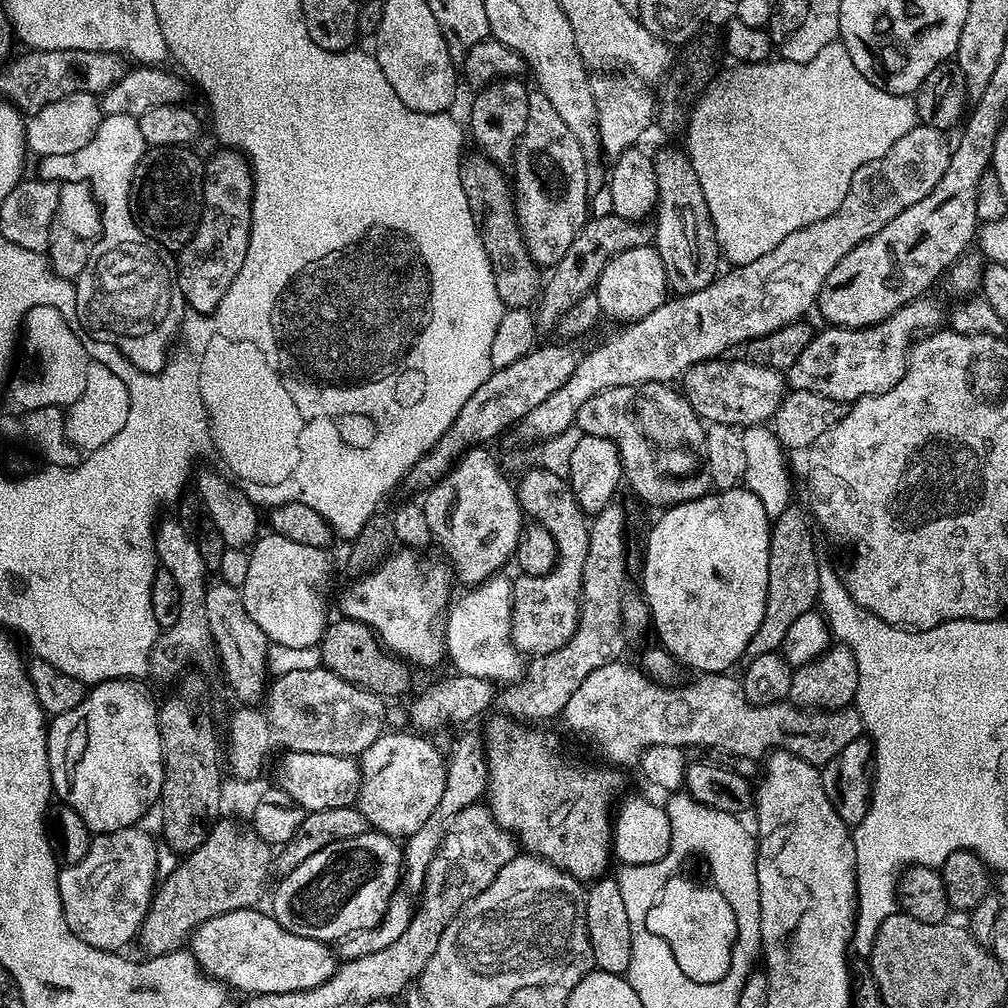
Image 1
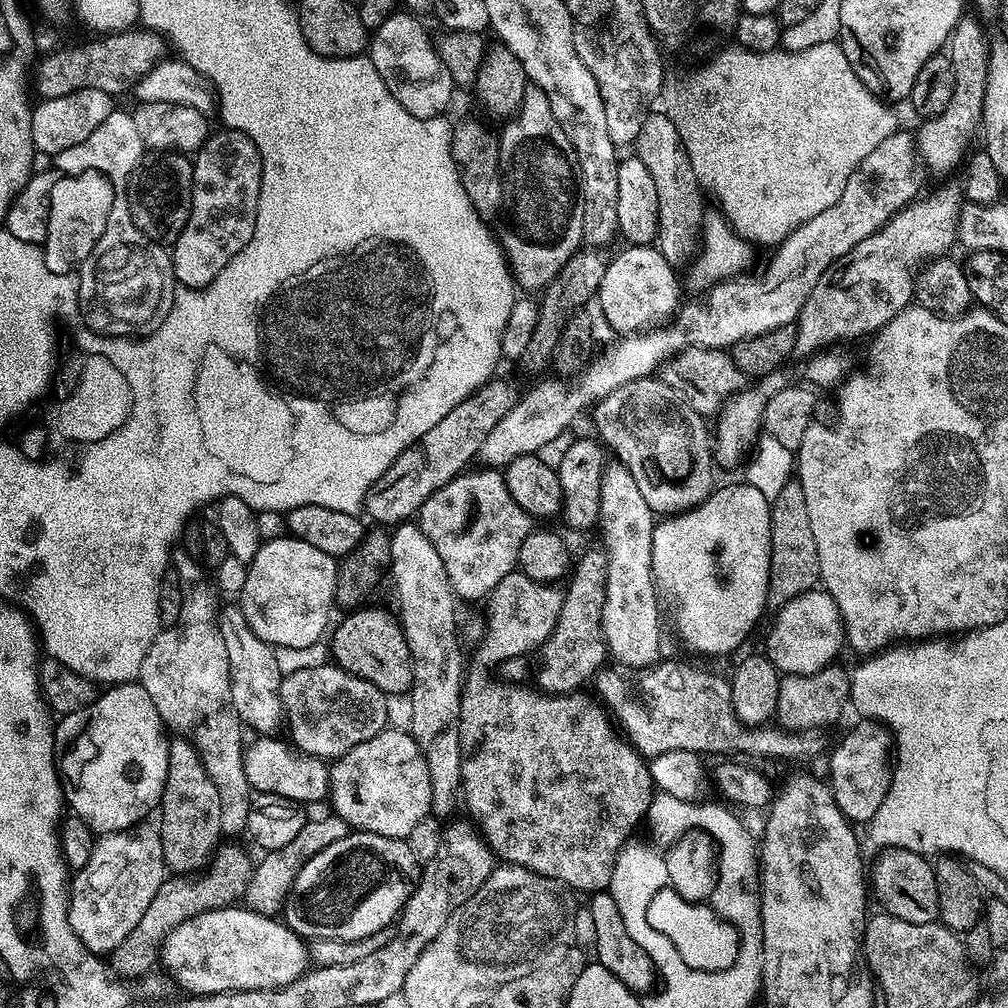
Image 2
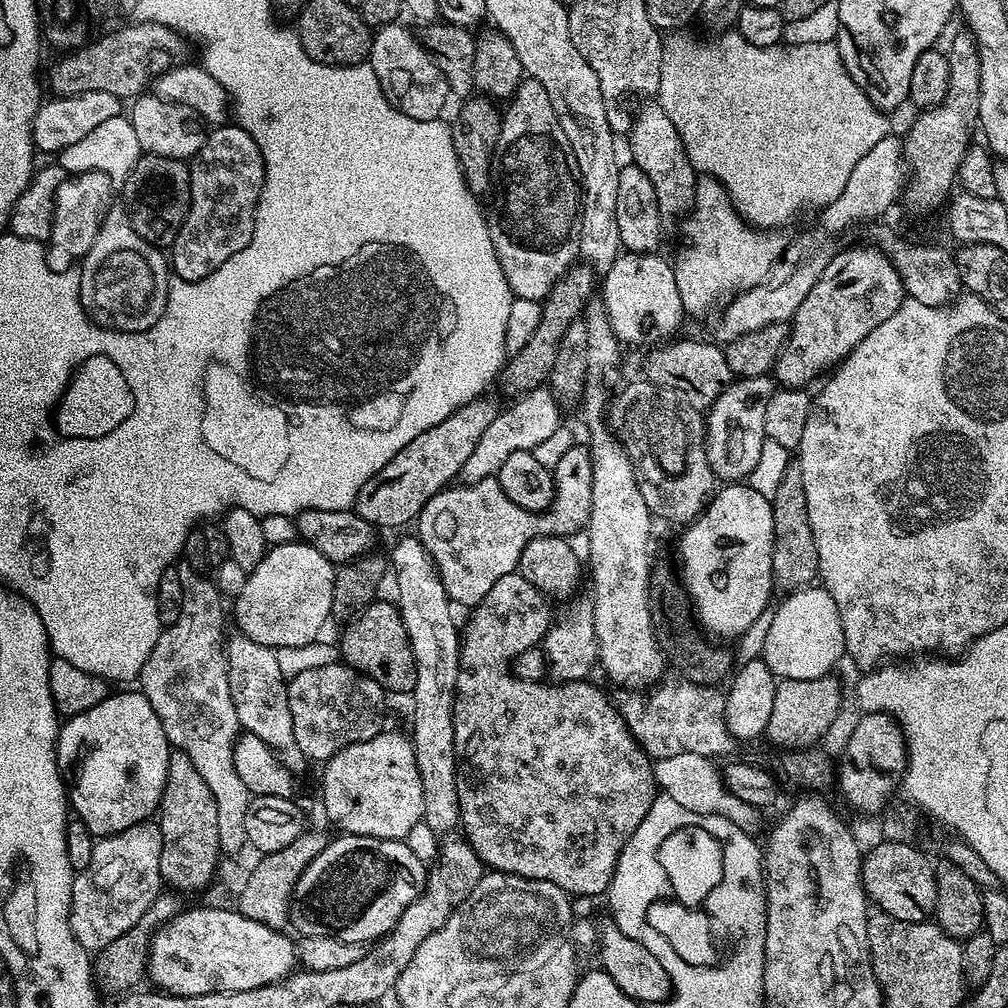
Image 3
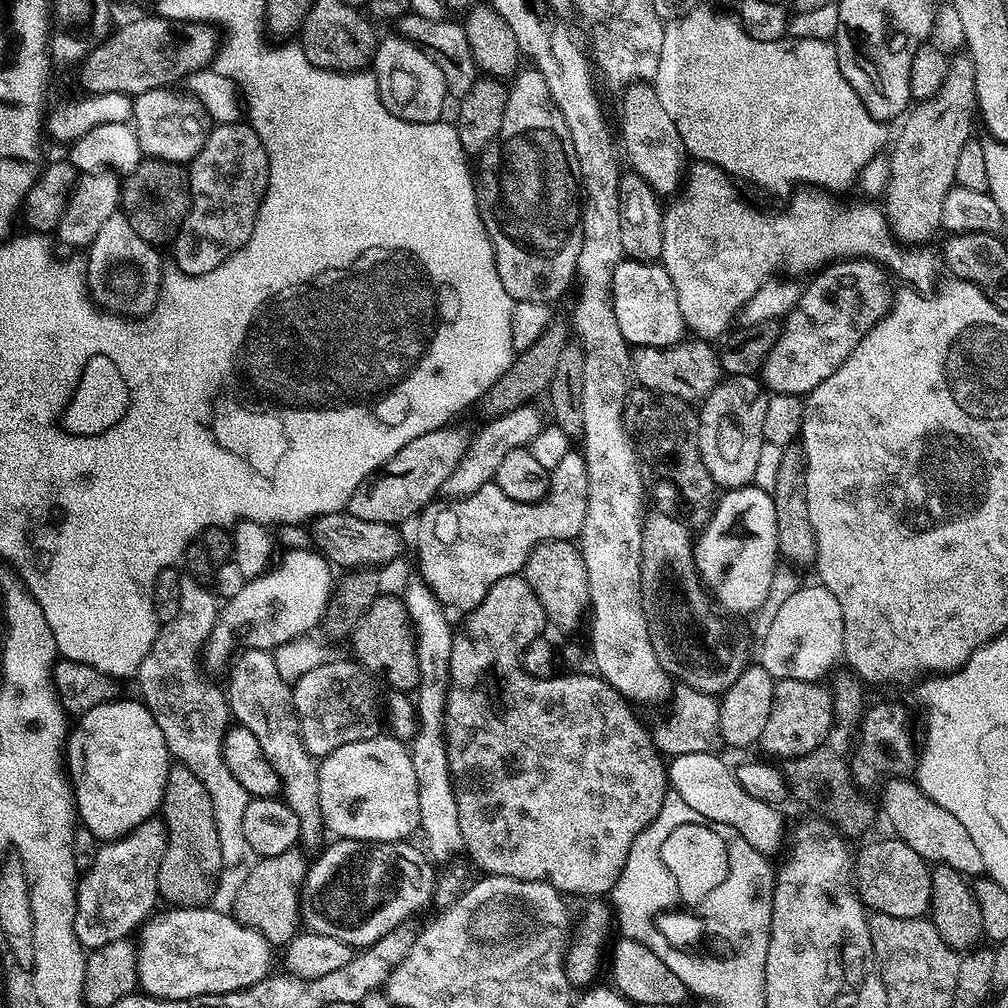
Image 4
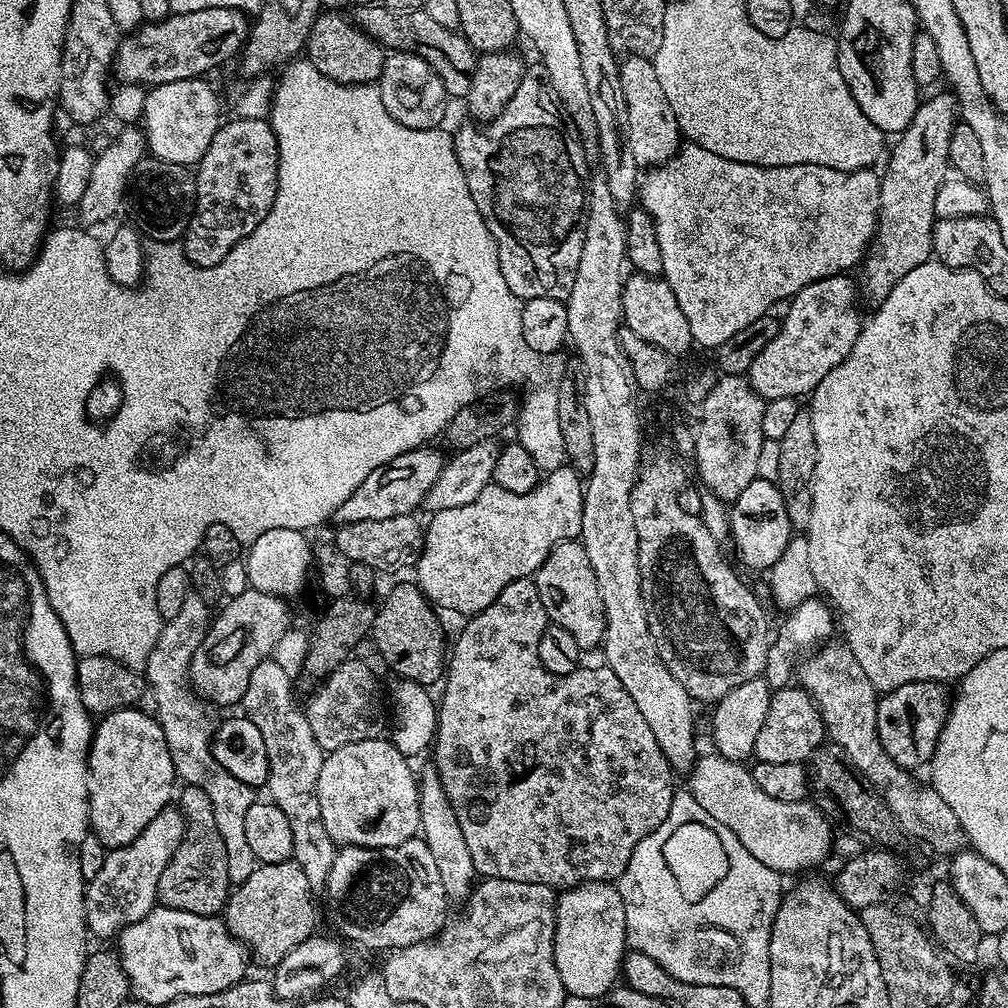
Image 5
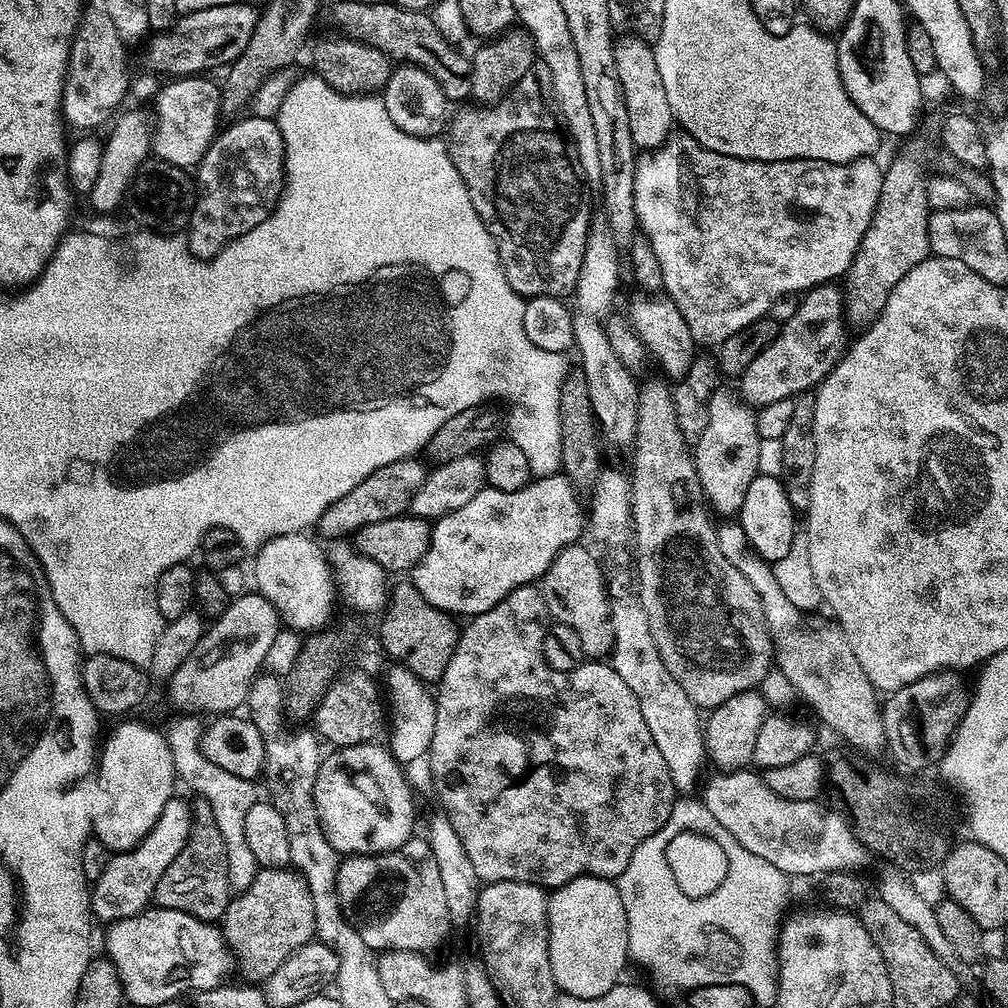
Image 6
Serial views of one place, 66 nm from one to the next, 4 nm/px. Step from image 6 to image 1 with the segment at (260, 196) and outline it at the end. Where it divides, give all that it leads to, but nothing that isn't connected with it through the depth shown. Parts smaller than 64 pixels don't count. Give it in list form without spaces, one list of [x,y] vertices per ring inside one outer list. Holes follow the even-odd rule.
[[[227,146],[219,150],[221,152],[216,152],[209,160],[203,161],[204,185],[198,201],[196,232],[187,246],[179,249],[180,261],[175,261],[174,264],[176,284],[182,290],[185,305],[196,314],[213,312],[218,302],[222,302],[226,290],[230,288],[230,282],[234,282],[238,270],[242,270],[252,229],[252,168],[248,165],[248,157]]]

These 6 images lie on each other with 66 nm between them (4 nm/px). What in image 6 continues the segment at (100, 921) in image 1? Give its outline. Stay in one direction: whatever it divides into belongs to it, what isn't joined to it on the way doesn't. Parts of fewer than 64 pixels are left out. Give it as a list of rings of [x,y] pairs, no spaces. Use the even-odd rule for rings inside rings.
[[[173,794],[166,802],[158,822],[154,822],[150,834],[146,834],[146,838],[142,838],[142,842],[129,852],[117,852],[109,859],[106,870],[102,870],[90,888],[92,911],[97,921],[111,922],[136,916],[149,907],[156,894],[158,878],[162,878],[162,874],[166,874],[166,866],[170,866],[170,862],[182,854],[192,833],[193,819],[193,805]]]

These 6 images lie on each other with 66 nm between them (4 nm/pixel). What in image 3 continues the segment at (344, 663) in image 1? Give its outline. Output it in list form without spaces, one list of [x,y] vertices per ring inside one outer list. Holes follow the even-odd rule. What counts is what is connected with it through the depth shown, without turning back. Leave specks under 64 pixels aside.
[[[383,598],[357,612],[347,621],[344,633],[338,639],[340,659],[350,668],[357,668],[365,676],[374,678],[389,693],[411,693],[415,686],[415,658],[412,653],[407,628],[403,624],[400,609],[395,603],[387,604]]]

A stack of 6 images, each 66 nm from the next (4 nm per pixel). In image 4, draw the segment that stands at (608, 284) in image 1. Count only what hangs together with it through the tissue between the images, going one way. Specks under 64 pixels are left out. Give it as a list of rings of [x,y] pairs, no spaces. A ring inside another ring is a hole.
[[[621,260],[612,279],[612,305],[614,316],[618,318],[618,330],[622,330],[622,338],[629,346],[670,348],[685,339],[686,329],[682,309],[678,307],[678,294],[663,263]]]

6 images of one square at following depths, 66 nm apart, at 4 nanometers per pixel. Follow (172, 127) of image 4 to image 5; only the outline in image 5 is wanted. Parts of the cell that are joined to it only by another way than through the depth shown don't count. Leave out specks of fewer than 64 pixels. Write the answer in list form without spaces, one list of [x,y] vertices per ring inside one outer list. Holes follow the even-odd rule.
[[[197,78],[182,82],[166,82],[147,89],[142,117],[142,131],[146,148],[151,155],[166,162],[195,166],[206,154],[206,146],[222,123],[220,100],[207,84],[207,79]]]

